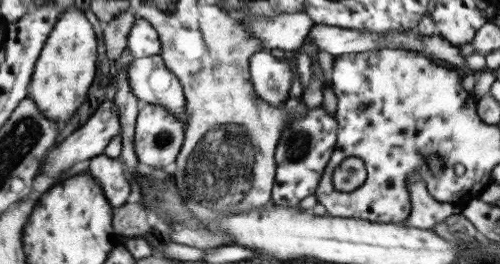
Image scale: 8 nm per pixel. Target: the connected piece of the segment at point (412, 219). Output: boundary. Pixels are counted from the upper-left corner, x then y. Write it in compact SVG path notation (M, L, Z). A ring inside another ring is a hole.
M414 171L406 179L406 188L410 197L410 212L401 222L403 226L417 229L431 229L450 215L460 213L459 204L435 201L425 189L424 181Z

